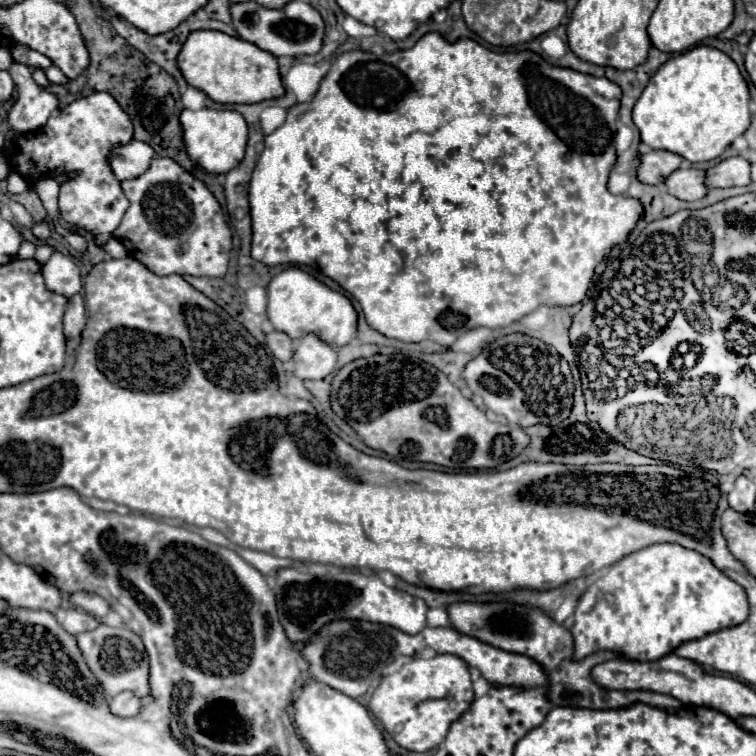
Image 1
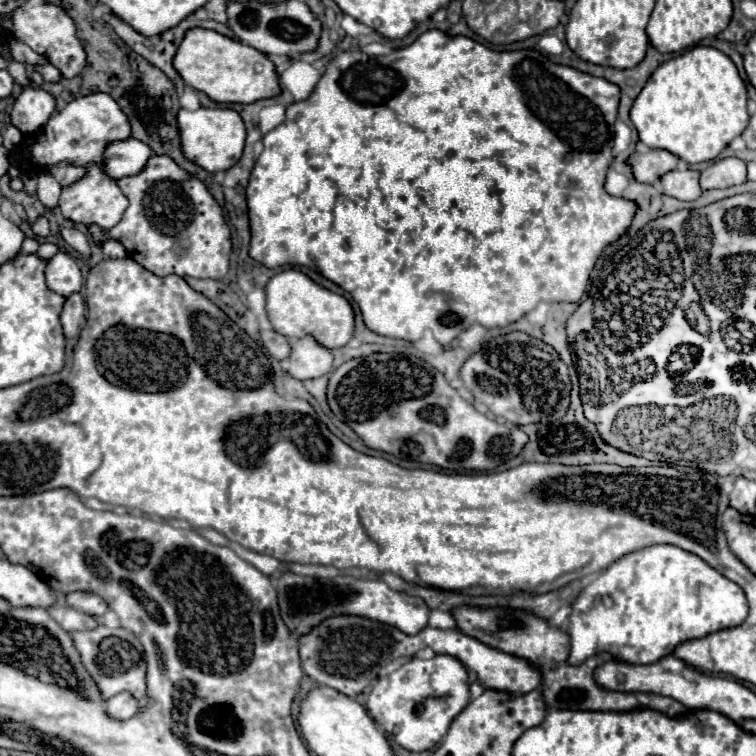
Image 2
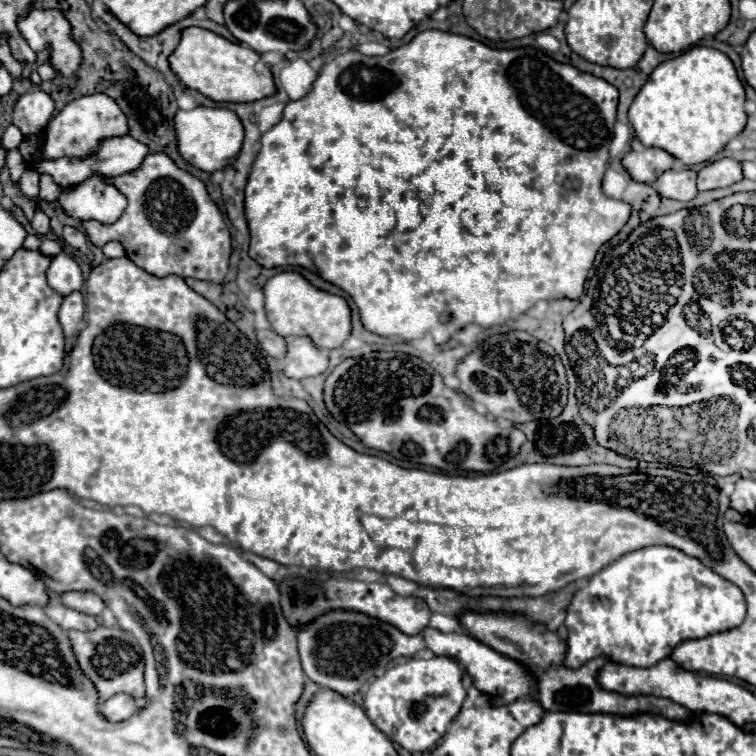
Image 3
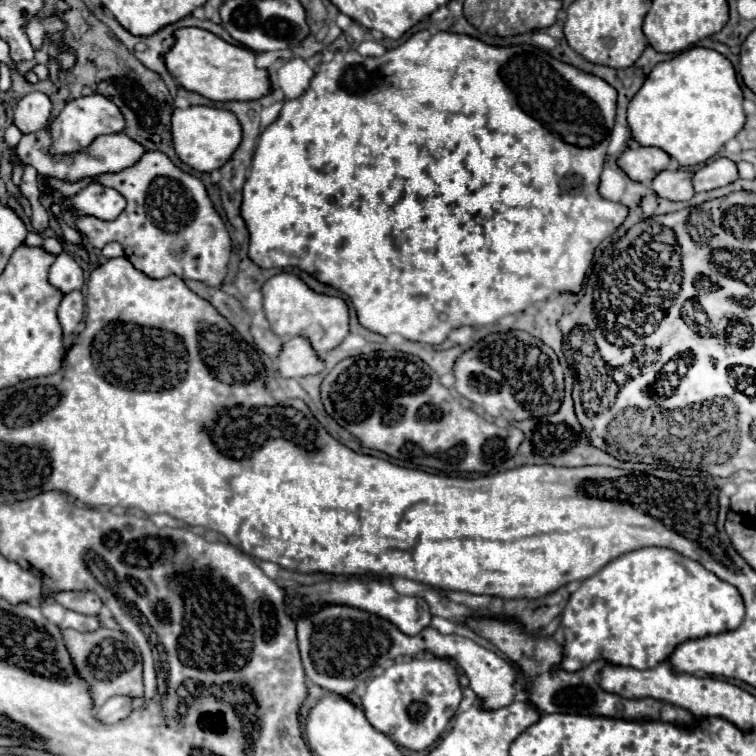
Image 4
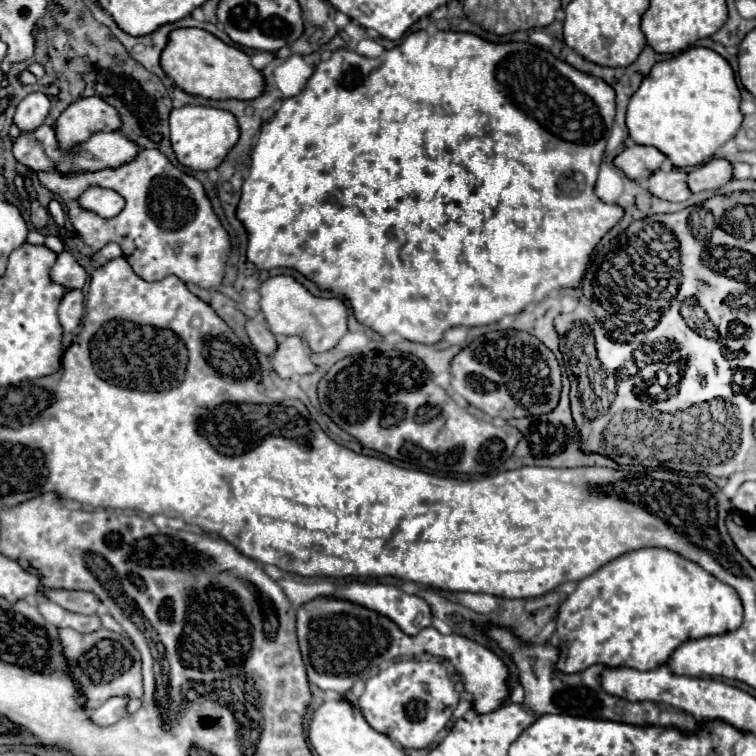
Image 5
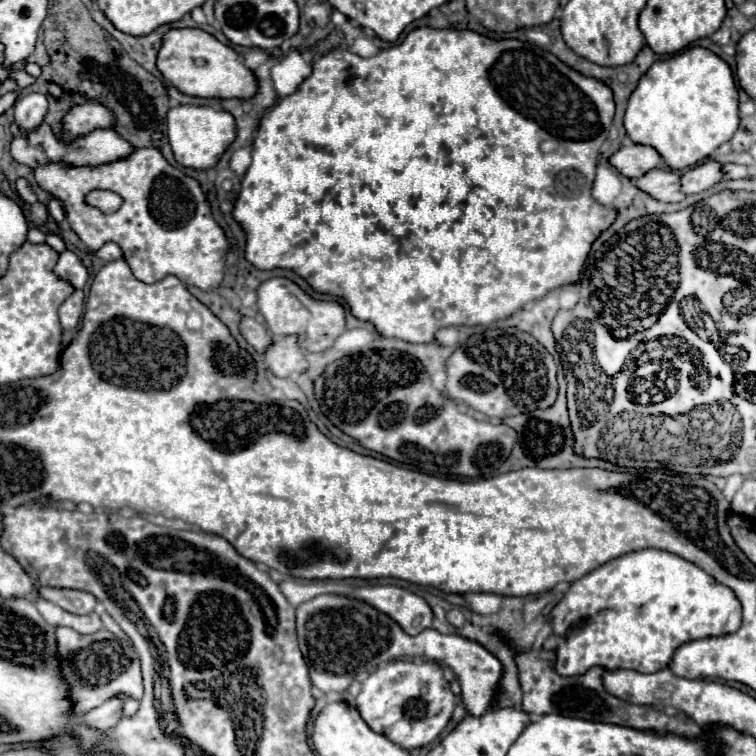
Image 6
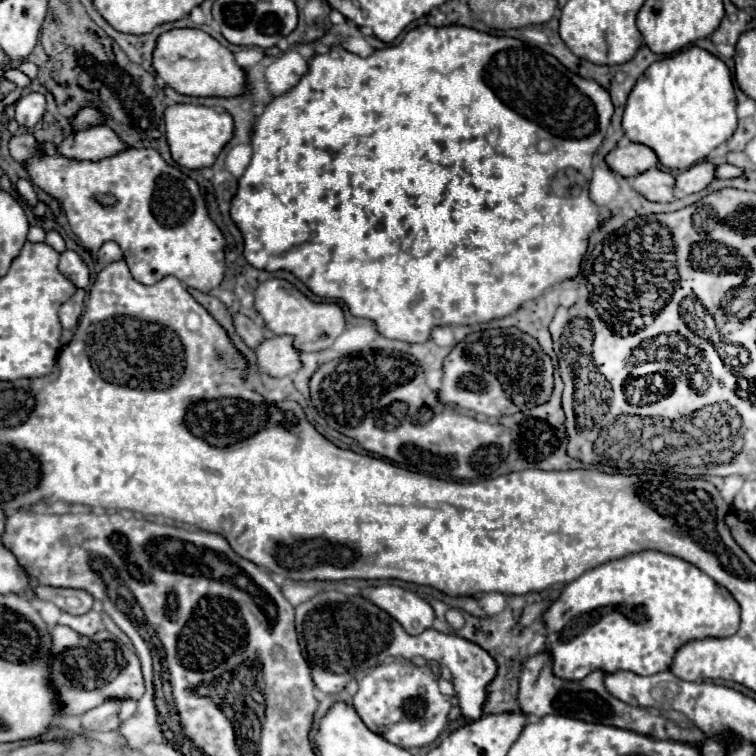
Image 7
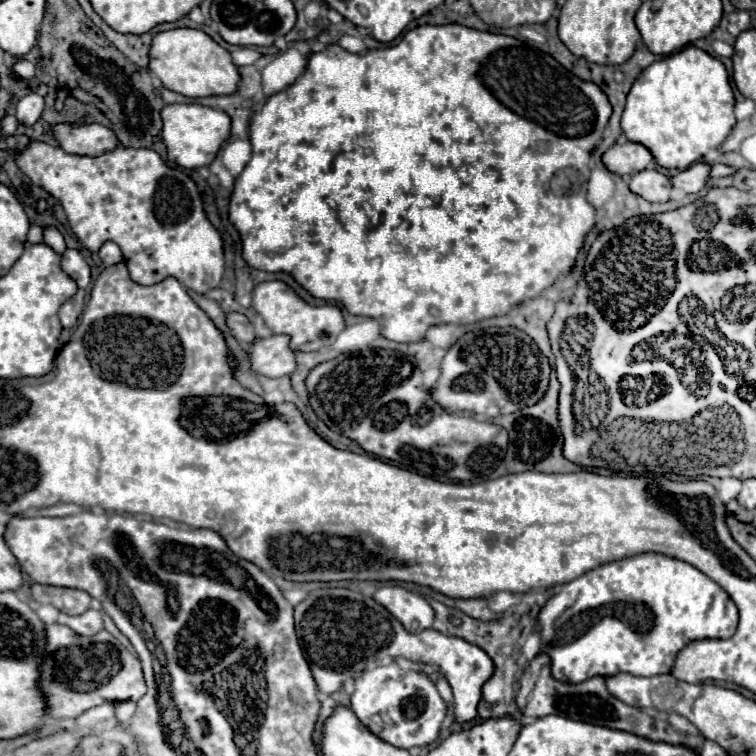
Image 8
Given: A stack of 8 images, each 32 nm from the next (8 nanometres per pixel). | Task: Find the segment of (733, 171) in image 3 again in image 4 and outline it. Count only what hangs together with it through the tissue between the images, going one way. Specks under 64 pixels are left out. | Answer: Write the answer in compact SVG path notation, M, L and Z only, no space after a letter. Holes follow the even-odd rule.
M718 158L712 160L708 164L704 164L700 170L696 170L696 192L702 190L714 190L720 186L728 186L732 182L736 182L738 176L738 166L736 162L728 160L728 158Z

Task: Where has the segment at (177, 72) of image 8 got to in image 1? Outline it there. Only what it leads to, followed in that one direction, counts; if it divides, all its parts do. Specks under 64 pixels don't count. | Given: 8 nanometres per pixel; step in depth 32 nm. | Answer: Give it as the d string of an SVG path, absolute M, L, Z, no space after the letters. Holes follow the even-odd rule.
M216 30L192 32L180 52L180 70L190 86L204 90L220 104L256 104L286 94L278 72L278 60L252 42Z

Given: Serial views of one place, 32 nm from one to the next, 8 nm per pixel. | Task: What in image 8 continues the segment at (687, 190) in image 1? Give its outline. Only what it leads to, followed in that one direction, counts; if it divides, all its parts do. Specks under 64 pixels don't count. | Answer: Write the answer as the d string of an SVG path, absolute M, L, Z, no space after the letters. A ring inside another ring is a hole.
M650 168L650 170L638 172L630 182L630 188L632 192L636 192L648 202L668 202L672 184L670 184L670 176Z

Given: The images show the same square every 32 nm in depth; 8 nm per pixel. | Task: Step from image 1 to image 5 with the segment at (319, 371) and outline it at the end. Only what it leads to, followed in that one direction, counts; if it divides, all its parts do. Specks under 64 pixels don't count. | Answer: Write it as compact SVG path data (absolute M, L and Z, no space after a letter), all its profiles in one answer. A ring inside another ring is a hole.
M300 336L278 338L278 350L274 352L274 370L280 378L298 378L314 372L318 366L312 362L312 350Z

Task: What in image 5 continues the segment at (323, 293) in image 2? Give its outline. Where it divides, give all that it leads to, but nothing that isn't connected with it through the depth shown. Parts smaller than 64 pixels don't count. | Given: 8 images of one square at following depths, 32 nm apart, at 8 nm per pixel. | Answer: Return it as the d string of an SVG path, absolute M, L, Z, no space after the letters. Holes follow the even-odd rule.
M272 276L260 286L260 306L266 322L276 336L300 336L312 352L332 350L338 340L348 332L348 310L340 298L320 298L308 292L292 276Z

